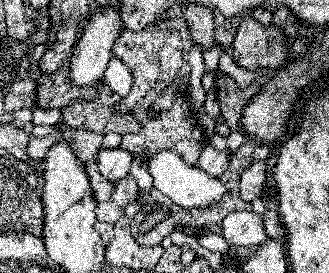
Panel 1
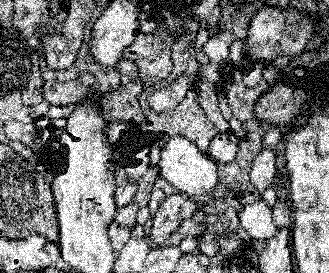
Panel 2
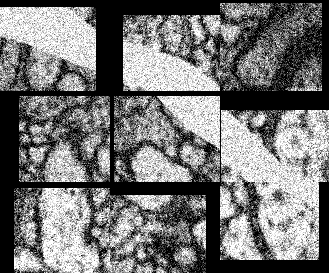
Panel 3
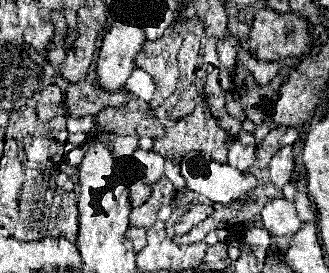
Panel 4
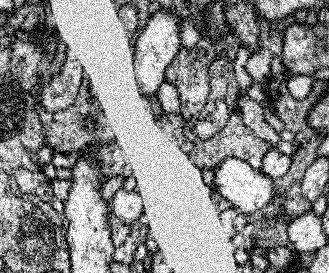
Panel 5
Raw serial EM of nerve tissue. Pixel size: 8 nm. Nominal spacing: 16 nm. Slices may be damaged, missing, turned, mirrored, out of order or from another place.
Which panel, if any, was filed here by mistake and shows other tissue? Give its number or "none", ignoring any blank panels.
none

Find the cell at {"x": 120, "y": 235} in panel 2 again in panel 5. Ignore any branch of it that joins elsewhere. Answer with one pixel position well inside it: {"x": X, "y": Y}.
{"x": 122, "y": 272}

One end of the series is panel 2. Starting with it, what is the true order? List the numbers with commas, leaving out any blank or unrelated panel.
2, 5, 3, 4, 1

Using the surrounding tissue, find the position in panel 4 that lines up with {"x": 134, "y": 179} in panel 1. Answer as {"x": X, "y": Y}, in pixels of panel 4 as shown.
{"x": 169, "y": 182}

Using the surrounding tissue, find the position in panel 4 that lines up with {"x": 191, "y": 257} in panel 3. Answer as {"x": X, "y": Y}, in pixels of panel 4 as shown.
{"x": 263, "y": 239}

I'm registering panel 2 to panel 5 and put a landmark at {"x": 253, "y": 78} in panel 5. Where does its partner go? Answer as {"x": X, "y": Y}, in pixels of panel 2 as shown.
{"x": 212, "y": 60}

